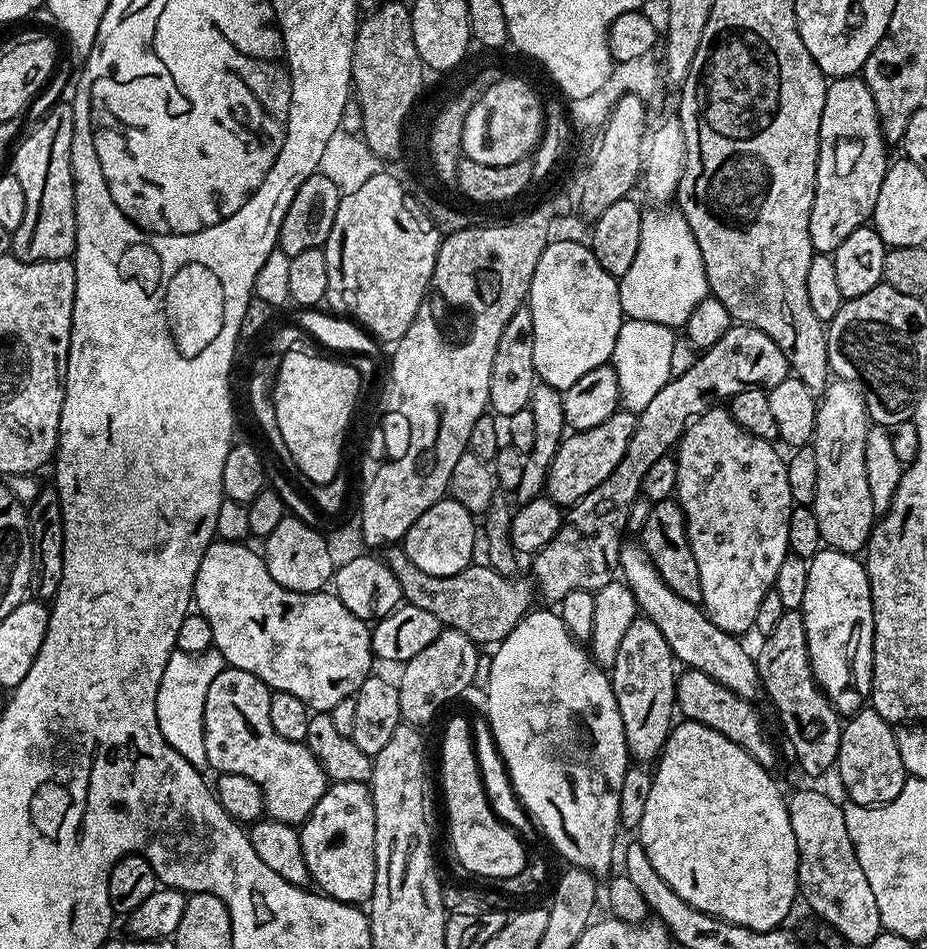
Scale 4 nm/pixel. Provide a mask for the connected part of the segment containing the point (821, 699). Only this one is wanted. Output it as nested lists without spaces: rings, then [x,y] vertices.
[[[786,610],[774,630],[759,642],[760,649],[755,649],[754,657],[760,687],[780,719],[780,728],[796,755],[797,766],[808,776],[831,773],[838,758],[842,716],[828,701],[812,673],[803,614],[799,610]]]

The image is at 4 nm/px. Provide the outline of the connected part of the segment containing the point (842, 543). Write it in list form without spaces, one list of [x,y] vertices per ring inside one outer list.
[[[833,379],[824,389],[816,406],[816,433],[811,447],[818,458],[818,490],[810,506],[818,518],[820,539],[839,552],[860,554],[878,515],[871,501],[866,476],[866,438],[870,427],[868,407],[862,394],[850,382]]]

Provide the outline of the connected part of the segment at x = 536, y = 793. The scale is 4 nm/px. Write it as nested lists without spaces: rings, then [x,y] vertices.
[[[537,610],[529,611],[528,615],[520,620],[518,626],[510,632],[506,639],[497,645],[491,655],[490,676],[486,685],[486,691],[488,691],[486,719],[492,729],[497,750],[507,768],[507,776],[511,781],[512,789],[518,797],[519,803],[526,809],[528,816],[538,825],[539,831],[544,831],[545,838],[556,847],[558,855],[568,859],[567,863],[571,867],[581,868],[597,878],[604,878],[613,871],[613,869],[611,870],[612,855],[616,852],[616,832],[618,833],[620,828],[618,798],[622,790],[622,778],[630,767],[626,734],[622,730],[622,714],[618,714],[618,698],[614,698],[611,675],[600,669],[585,647],[573,639],[557,611]]]

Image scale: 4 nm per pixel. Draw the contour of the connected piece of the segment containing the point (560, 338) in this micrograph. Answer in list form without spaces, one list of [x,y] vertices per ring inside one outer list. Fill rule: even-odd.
[[[553,239],[546,250],[542,250],[542,258],[530,281],[526,306],[534,314],[534,370],[543,383],[563,390],[574,386],[582,374],[611,361],[618,330],[626,319],[620,305],[620,286],[617,277],[602,270],[587,243]]]

